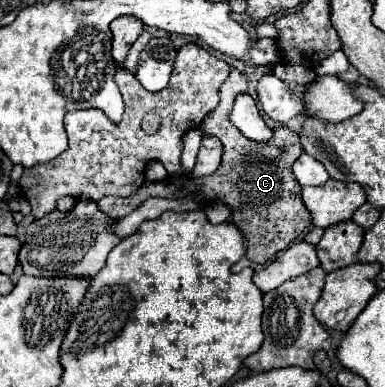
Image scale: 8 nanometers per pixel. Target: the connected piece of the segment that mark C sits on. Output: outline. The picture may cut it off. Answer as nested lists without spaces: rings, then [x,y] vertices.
[[[230,68],[230,78],[222,84],[220,90],[220,106],[217,106],[200,125],[203,133],[214,134],[220,138],[224,146],[222,164],[220,168],[210,176],[170,176],[162,182],[146,182],[140,186],[140,190],[134,194],[134,198],[116,198],[106,196],[98,200],[98,210],[108,214],[110,218],[122,218],[130,214],[134,208],[138,208],[148,198],[190,198],[194,196],[200,206],[208,206],[212,202],[222,202],[230,208],[230,220],[232,224],[242,232],[242,238],[246,242],[246,256],[256,264],[266,264],[272,260],[272,256],[284,248],[288,248],[302,232],[310,230],[312,218],[302,202],[302,186],[292,174],[292,164],[300,158],[302,146],[298,140],[298,134],[294,134],[288,128],[276,128],[274,136],[268,142],[254,142],[242,136],[236,126],[230,126],[228,114],[238,94],[246,93],[248,82],[246,76]]]

